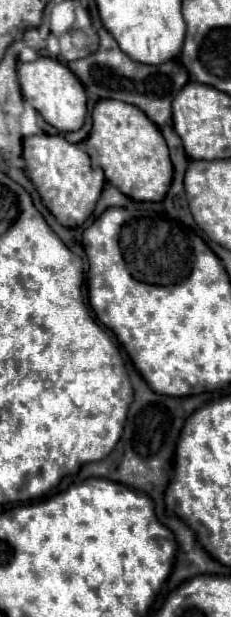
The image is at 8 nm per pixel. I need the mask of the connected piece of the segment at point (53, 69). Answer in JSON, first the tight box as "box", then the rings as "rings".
{"box":[18,57,86,133],"rings":[[[38,57],[32,63],[18,65],[18,83],[22,89],[22,97],[28,105],[32,105],[46,123],[56,127],[62,133],[78,131],[86,119],[86,93],[80,79],[58,59]]]}

